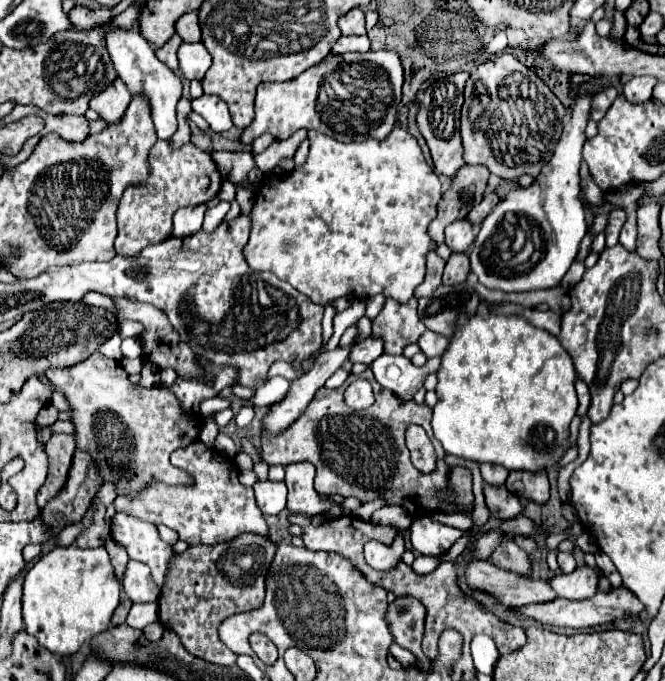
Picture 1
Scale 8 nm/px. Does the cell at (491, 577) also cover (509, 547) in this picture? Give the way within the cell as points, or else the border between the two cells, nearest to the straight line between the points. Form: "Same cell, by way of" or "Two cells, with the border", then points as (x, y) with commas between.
Two cells, with the border (490, 560), (491, 563), (494, 564), (496, 568), (500, 568), (500, 570), (507, 570), (510, 572), (515, 572), (516, 574), (525, 577), (530, 577)

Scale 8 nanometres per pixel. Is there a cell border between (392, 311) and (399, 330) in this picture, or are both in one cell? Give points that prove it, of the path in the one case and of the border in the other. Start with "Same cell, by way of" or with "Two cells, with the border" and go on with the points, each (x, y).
Same cell, by way of (396, 321)

